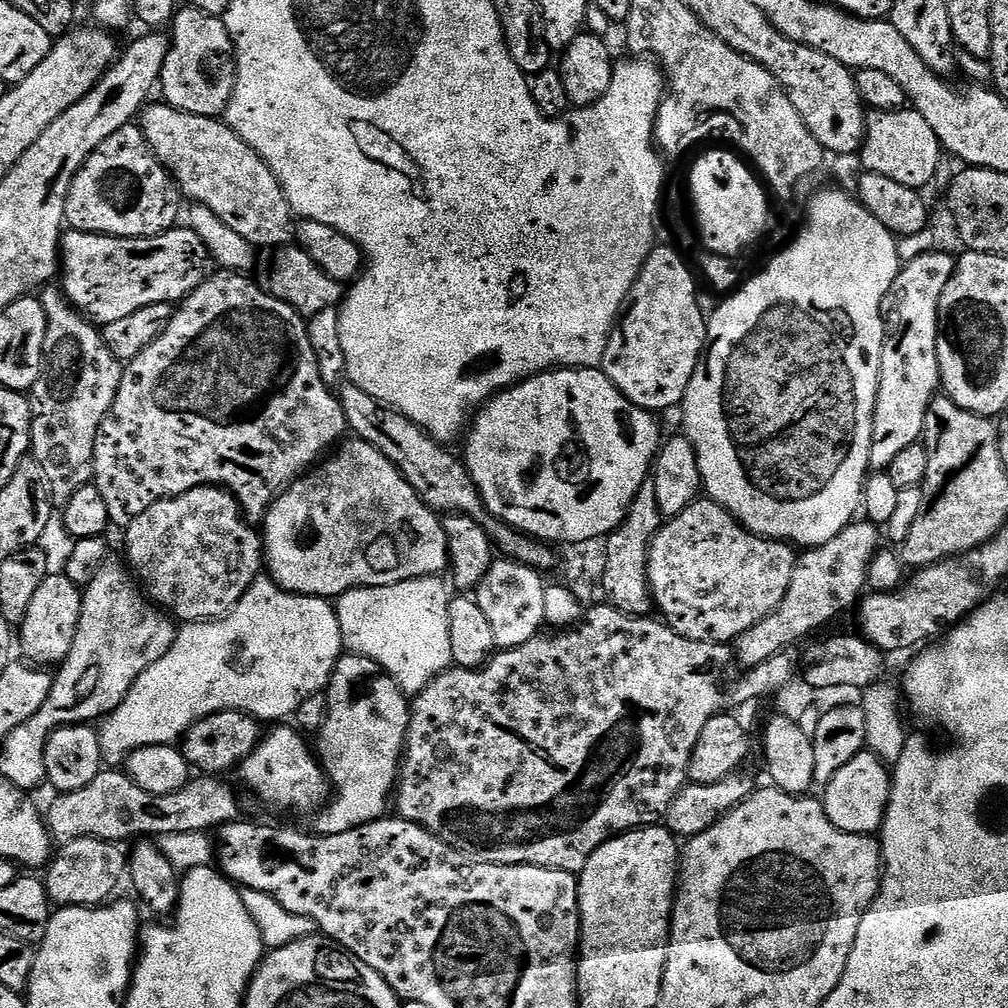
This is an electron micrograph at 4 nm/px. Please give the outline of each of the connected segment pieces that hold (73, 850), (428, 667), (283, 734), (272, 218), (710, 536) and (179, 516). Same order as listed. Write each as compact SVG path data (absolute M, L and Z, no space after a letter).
M74 836L63 841L64 844L55 849L46 871L48 876L43 877L45 888L48 889L49 897L53 901L59 902L64 906L96 906L109 899L108 891L112 888L112 883L119 878L126 868L125 853L120 853L115 843L104 840L100 836Z
M416 576L413 580L396 580L393 584L376 584L373 588L364 588L368 586L352 586L347 590L339 593L338 599L335 601L336 618L340 623L340 634L344 637L347 647L355 650L357 653L369 656L376 661L377 665L387 675L391 676L401 688L405 690L418 690L424 686L433 676L436 676L442 670L442 666L447 665L450 660L448 650L448 602L449 593L440 592L440 588L436 584L432 584L432 580L428 576Z
M295 727L272 728L259 737L258 743L239 761L240 776L244 779L244 784L259 796L262 803L268 803L272 808L289 808L292 812L308 812L311 808L316 808L324 800L324 795L329 795L330 781L324 774L324 769L320 767L319 759L314 755L313 749L303 740Z
M167 102L159 103L149 103L139 113L138 124L144 129L148 145L168 169L179 191L181 188L189 196L189 201L197 202L214 211L222 222L228 223L244 237L255 238L254 236L260 236L263 232L282 231L288 224L290 203L284 196L284 188L278 178L260 154L254 151L223 119L215 116L199 116L193 112L183 112L180 108L173 108Z
M696 498L691 503L685 505L680 512L675 513L660 529L657 527L651 533L650 543L647 545L648 549L648 586L650 589L651 599L656 600L656 604L660 607L659 615L663 617L666 623L675 630L678 634L683 636L695 636L697 638L716 638L719 637L719 632L728 632L735 626L739 620L747 618L751 612L759 613L764 603L777 594L783 593L784 589L788 587L789 579L792 577L792 565L794 563L794 552L787 548L780 540L763 540L762 537L756 536L755 531L749 530L736 519L732 513L726 511L721 504L716 503L711 498Z
M212 482L197 484L200 484L197 488L188 488L177 496L164 494L153 499L156 501L149 508L139 509L141 512L129 522L124 532L127 563L135 579L146 589L147 595L160 606L165 604L168 608L192 608L195 604L216 604L227 592L235 593L237 589L247 588L262 572L261 533L257 529L255 532L244 521L240 513L241 505L235 495L227 487Z

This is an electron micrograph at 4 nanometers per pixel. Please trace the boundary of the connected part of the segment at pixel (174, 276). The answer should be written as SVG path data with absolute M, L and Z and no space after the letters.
M189 226L165 227L151 234L109 234L91 230L68 230L62 236L64 292L81 313L112 312L123 304L132 306L143 292L159 284L172 284L196 272L209 259L202 238Z

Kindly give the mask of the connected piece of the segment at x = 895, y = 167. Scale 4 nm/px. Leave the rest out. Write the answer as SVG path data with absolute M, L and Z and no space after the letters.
M901 106L872 110L867 113L864 140L858 151L858 158L864 163L863 167L867 171L886 174L896 182L902 182L906 186L920 190L923 189L923 184L928 184L935 178L936 171L940 168L940 152L942 153L942 145L938 134L934 134L930 122L926 122L926 118L922 118L922 114L915 108Z

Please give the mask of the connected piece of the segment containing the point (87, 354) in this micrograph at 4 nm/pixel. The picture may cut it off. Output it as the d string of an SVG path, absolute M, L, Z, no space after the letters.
M71 303L56 304L47 309L48 325L44 335L44 347L40 373L30 384L30 437L35 463L44 469L49 481L60 480L71 474L75 468L89 463L92 448L96 444L98 425L108 415L116 392L120 388L122 364L116 361L113 349L107 339L91 324L87 315L81 314Z

